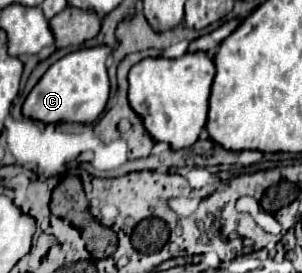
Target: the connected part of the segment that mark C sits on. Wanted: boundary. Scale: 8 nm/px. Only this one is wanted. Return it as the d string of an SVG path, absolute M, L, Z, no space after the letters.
M93 46L75 50L57 60L37 82L23 104L23 114L41 122L95 122L105 110L109 98L109 78L105 60L111 46Z

